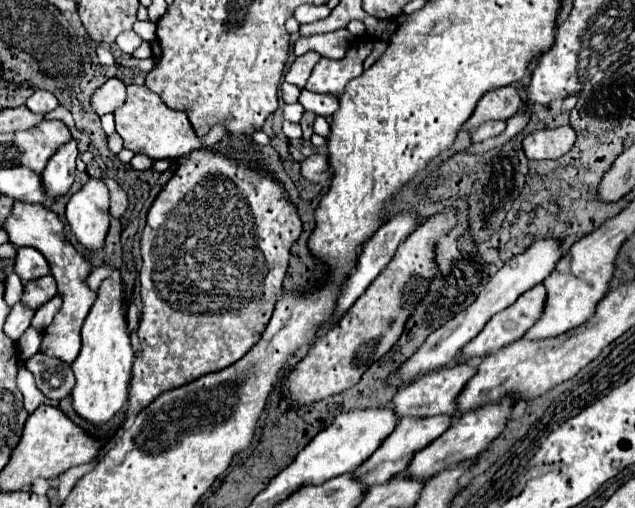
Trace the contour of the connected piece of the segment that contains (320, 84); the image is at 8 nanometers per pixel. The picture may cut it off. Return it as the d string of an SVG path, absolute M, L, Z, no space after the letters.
M357 39L355 45L347 51L345 59L341 61L329 61L329 77L309 77L305 89L313 93L329 93L339 97L345 89L345 85L363 73L363 61L373 49L373 39Z

